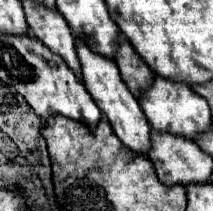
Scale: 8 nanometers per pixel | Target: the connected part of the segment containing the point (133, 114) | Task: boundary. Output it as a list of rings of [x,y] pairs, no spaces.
[[[82,40],[78,42],[76,52],[80,56],[80,64],[84,66],[82,68],[82,82],[84,82],[86,90],[90,92],[90,96],[94,98],[94,102],[98,104],[98,108],[108,116],[114,134],[124,142],[124,146],[132,148],[134,152],[148,154],[148,148],[150,148],[150,124],[148,124],[142,108],[138,106],[136,96],[132,96],[132,92],[128,92],[128,86],[124,84],[124,80],[122,80],[122,76],[120,76],[120,72],[116,68],[116,62],[106,58],[106,56],[100,56],[100,54],[92,52]]]

